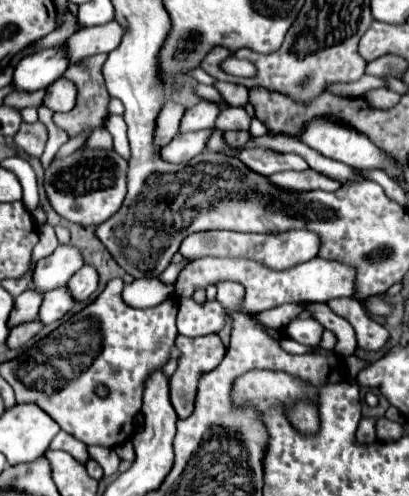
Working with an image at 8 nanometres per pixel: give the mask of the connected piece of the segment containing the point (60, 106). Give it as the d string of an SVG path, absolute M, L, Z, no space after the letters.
M58 78L54 84L48 86L44 106L52 112L70 112L74 108L76 90L72 82L66 82L66 78Z

